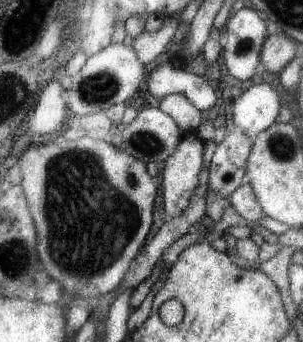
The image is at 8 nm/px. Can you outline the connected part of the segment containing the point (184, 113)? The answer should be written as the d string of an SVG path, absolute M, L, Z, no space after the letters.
M172 93L162 97L158 107L164 114L172 117L176 126L183 133L196 133L201 123L200 111L192 106L192 103L181 94Z

